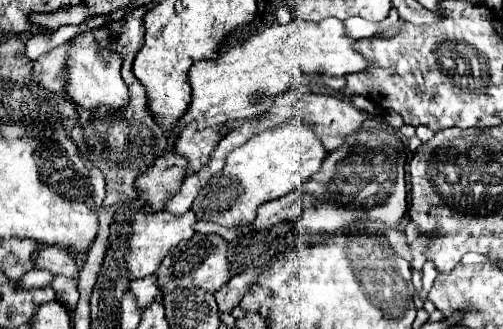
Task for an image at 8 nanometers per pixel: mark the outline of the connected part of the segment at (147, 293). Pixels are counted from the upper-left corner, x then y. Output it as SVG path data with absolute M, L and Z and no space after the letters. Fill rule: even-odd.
M154 274L148 276L148 278L142 278L142 280L134 280L128 290L134 294L136 306L138 306L140 312L146 310L152 304L152 300L156 298L156 294L160 294L160 288L156 284L156 276Z

